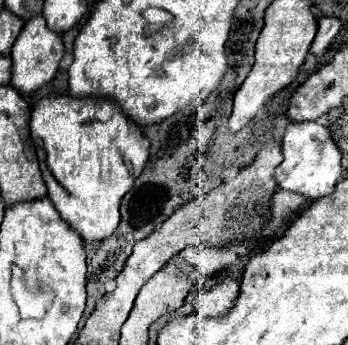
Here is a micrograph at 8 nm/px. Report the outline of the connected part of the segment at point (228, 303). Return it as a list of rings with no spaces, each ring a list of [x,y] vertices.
[[[226,278],[216,288],[200,292],[196,296],[196,312],[202,316],[226,314],[238,296],[238,288],[240,288],[240,282],[236,278]]]

